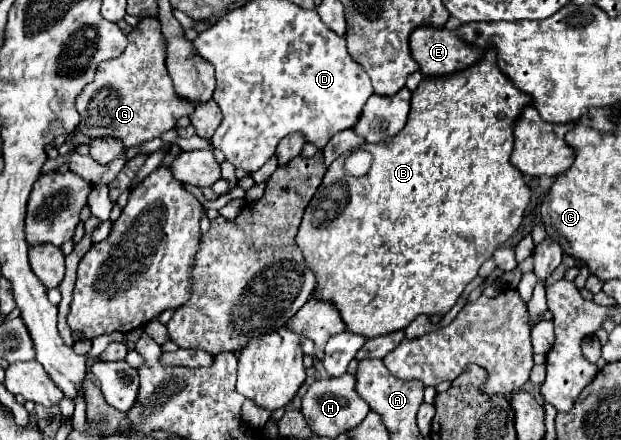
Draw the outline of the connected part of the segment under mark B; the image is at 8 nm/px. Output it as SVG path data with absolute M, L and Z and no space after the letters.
M488 50L478 64L474 64L462 72L456 72L446 78L424 78L420 82L420 86L412 92L412 108L410 108L410 116L408 116L408 122L402 128L402 132L386 142L376 142L376 144L366 142L364 146L360 146L362 150L368 150L374 154L372 168L366 176L362 176L362 178L346 176L344 174L344 156L334 160L334 164L328 168L326 176L318 188L318 196L312 196L310 204L304 210L304 218L302 218L302 224L296 234L296 244L304 254L306 266L316 276L316 290L314 290L316 298L328 300L336 306L348 332L360 334L364 338L376 338L376 336L392 334L396 330L404 330L420 314L426 314L428 318L444 316L458 302L464 288L476 278L478 268L492 256L492 252L498 246L502 246L516 232L530 202L531 191L524 184L520 170L510 164L510 154L512 154L512 146L514 146L512 130L514 130L516 118L524 110L524 106L528 106L530 102L532 100L524 92L514 88L514 84L500 72L494 52Z

